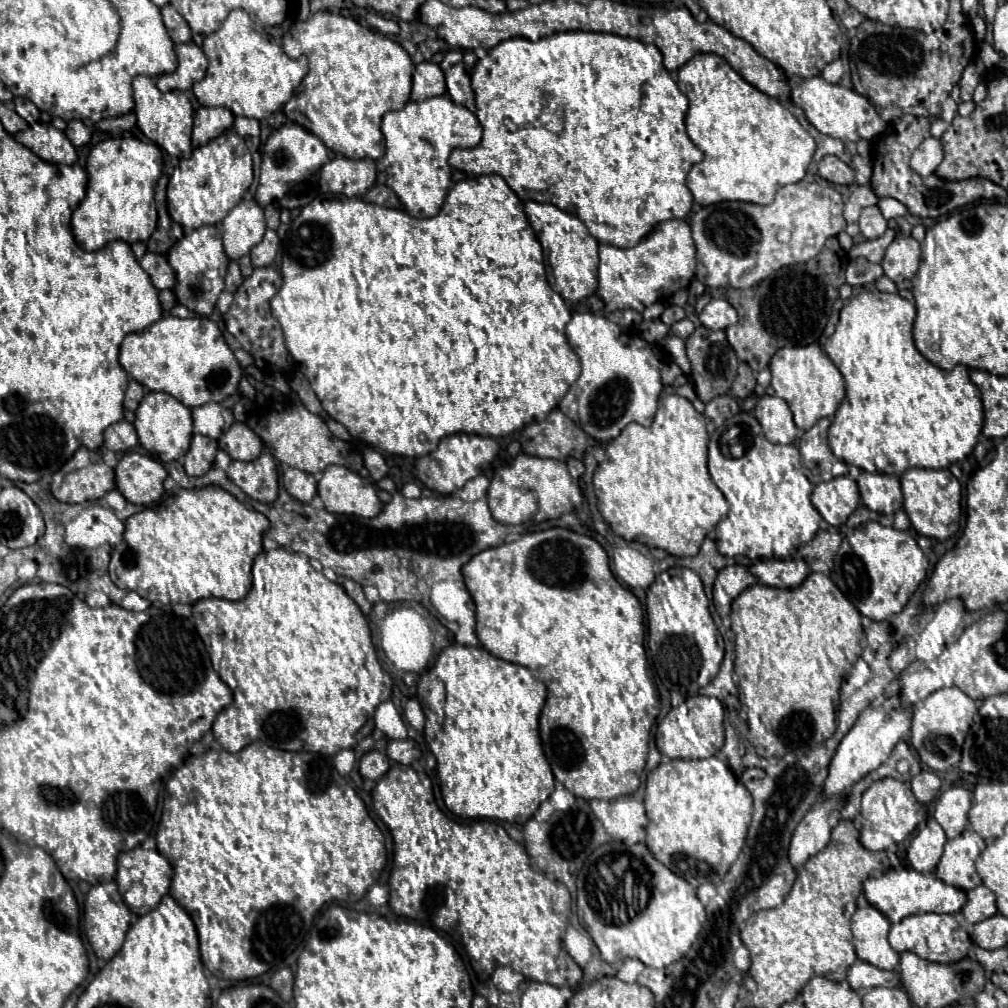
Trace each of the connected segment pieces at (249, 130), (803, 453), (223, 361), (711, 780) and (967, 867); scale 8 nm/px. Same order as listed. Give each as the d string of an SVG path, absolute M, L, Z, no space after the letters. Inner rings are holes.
M238 117L238 119L234 121L233 130L236 131L240 137L246 137L246 135L254 135L254 137L258 137L261 132L258 121L248 117Z
M820 419L812 429L804 431L798 441L803 473L814 485L840 475L848 475L848 465L836 459L828 447L826 435L830 423L830 419Z
M166 315L144 331L126 335L120 347L120 365L146 389L164 391L186 407L224 401L238 391L238 383L244 373L218 325L208 317L180 319Z
M720 757L694 759L694 761L684 761L684 759L662 761L654 771L648 773L644 805L648 815L646 845L652 851L652 855L660 863L664 863L672 873L684 877L694 887L700 887L704 883L714 883L714 885L722 883L730 865L738 859L744 847L748 825L752 821L752 795L742 785L742 781L732 773L728 761Z
M964 831L960 837L946 841L944 855L936 867L936 877L942 879L948 885L954 885L958 889L970 891L982 883L980 875L976 873L974 861L980 855L980 849L984 849L984 839L978 835L974 841L972 831Z

